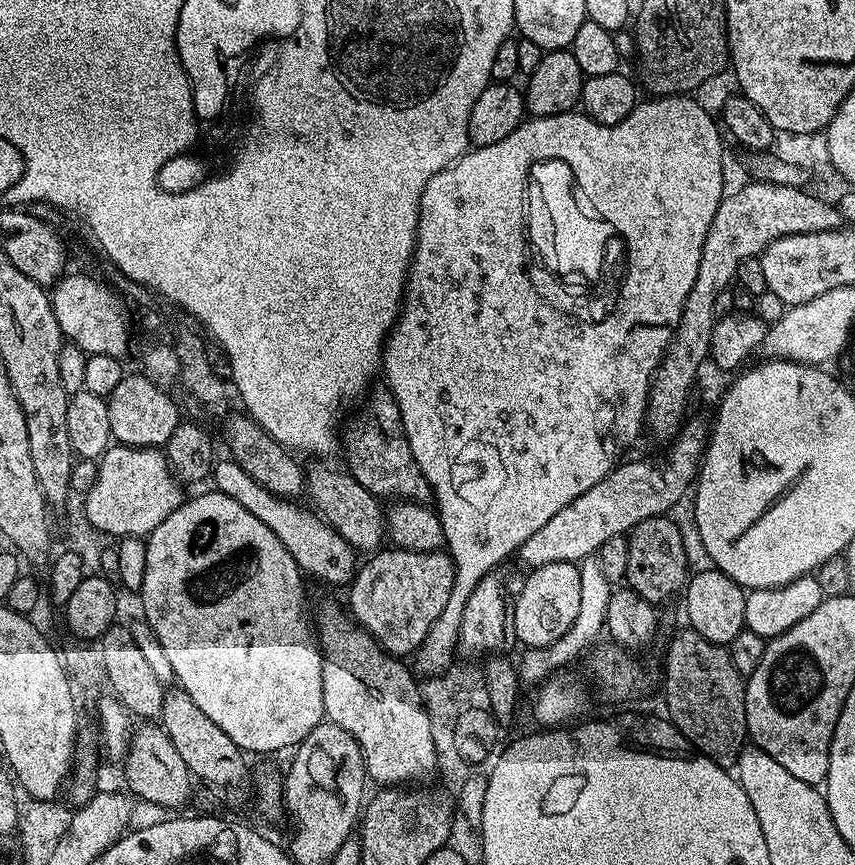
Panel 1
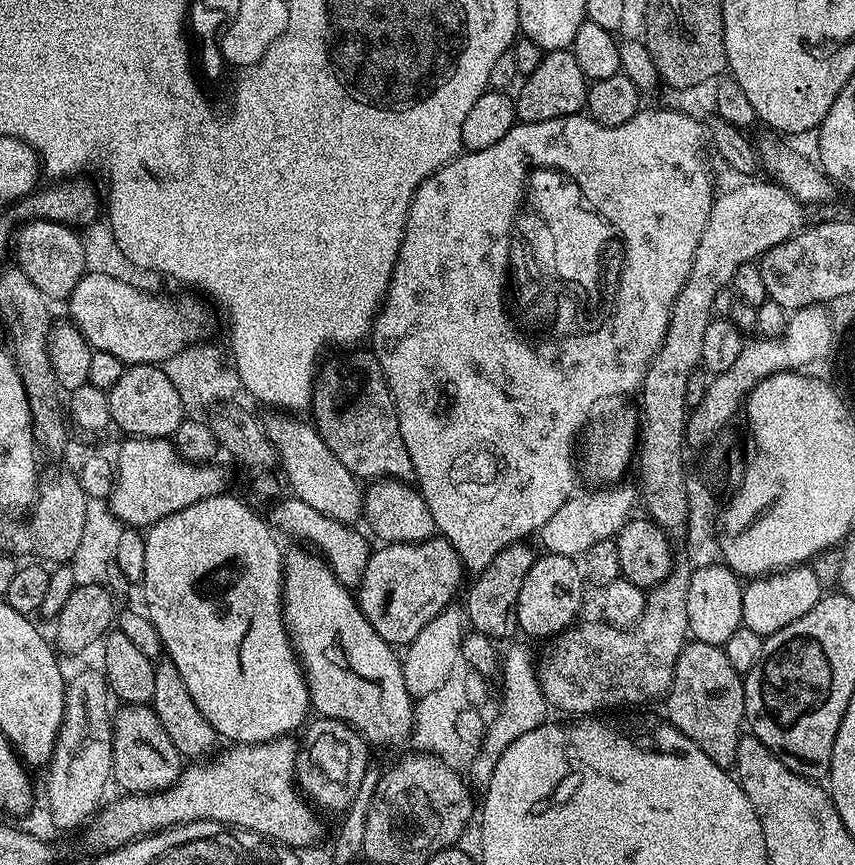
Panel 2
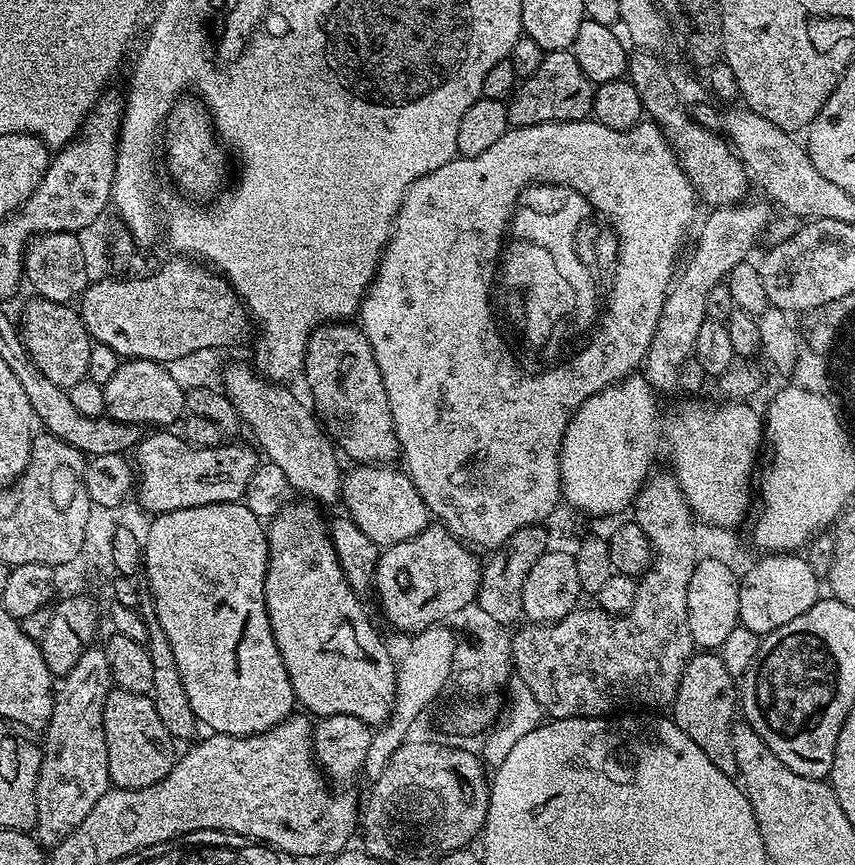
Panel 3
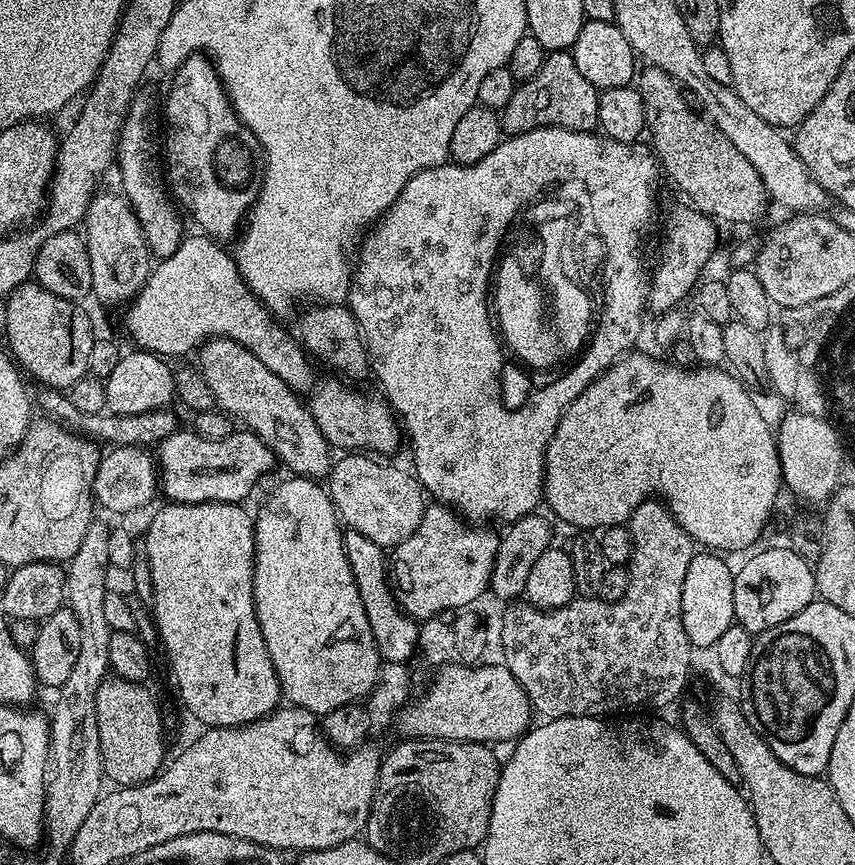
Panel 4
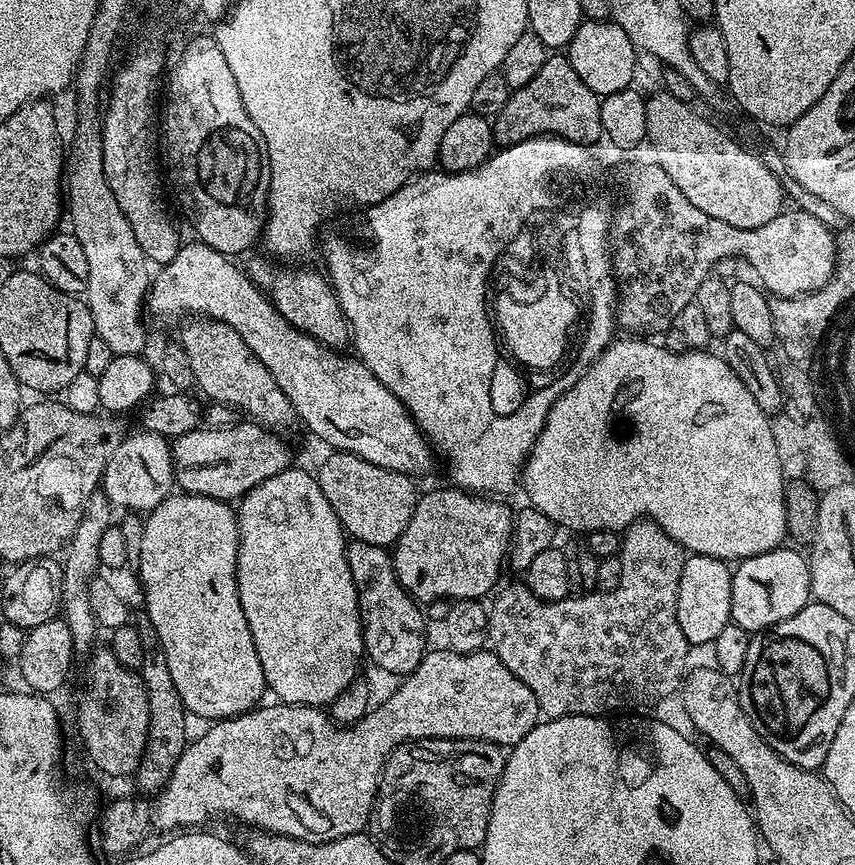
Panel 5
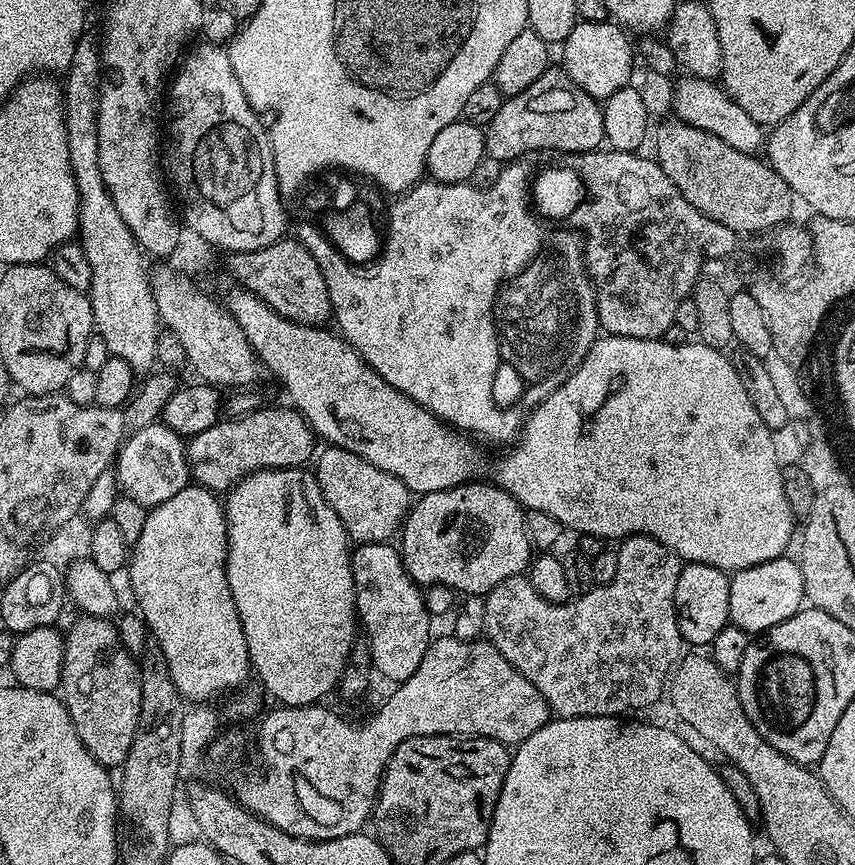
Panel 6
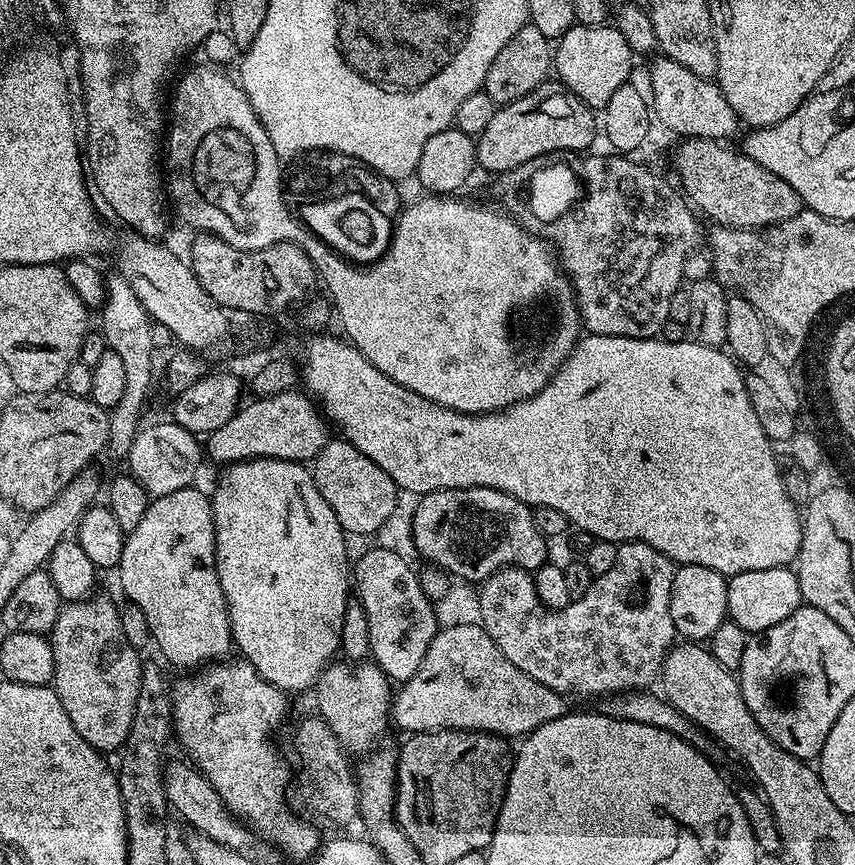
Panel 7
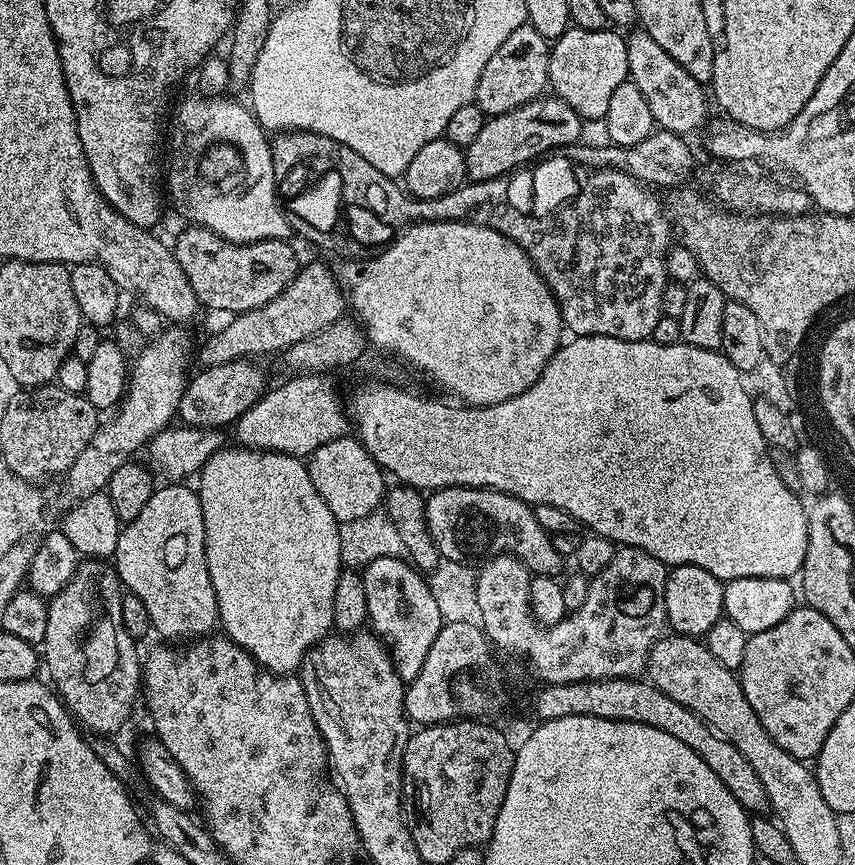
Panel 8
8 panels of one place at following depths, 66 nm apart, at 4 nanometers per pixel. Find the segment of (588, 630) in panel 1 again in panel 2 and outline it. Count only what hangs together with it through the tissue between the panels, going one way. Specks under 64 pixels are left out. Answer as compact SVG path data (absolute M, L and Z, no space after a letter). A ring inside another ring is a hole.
M512 644L502 657L507 663L507 691L504 696L503 715L496 720L496 724L485 730L480 753L466 768L471 787L476 790L487 789L490 778L494 774L494 766L498 762L498 758L502 758L502 754L506 750L506 746L510 746L510 742L522 738L522 734L530 734L530 730L534 730L539 724L543 724L549 719L550 706L542 694L538 664L534 656L532 660L531 650L524 644Z

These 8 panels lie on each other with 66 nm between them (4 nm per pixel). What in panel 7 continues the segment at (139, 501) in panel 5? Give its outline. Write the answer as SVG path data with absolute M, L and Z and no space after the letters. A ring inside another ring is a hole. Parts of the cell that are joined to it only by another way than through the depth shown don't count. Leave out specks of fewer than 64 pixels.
M173 420L141 427L133 440L126 464L129 473L135 477L151 497L172 494L175 490L191 487L201 462L204 462L204 448L199 437Z

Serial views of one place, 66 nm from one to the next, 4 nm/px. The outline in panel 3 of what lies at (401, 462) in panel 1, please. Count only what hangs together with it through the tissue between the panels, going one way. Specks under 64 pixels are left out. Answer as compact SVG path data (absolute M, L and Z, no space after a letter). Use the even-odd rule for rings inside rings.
M329 322L312 329L308 335L308 351L304 354L302 380L308 383L308 392L312 395L310 404L315 415L324 431L332 437L332 443L345 457L348 455L356 464L385 466L401 459L400 443L390 414L390 402L382 386L382 370L378 370L378 362L374 362L374 350L370 342L355 323Z

